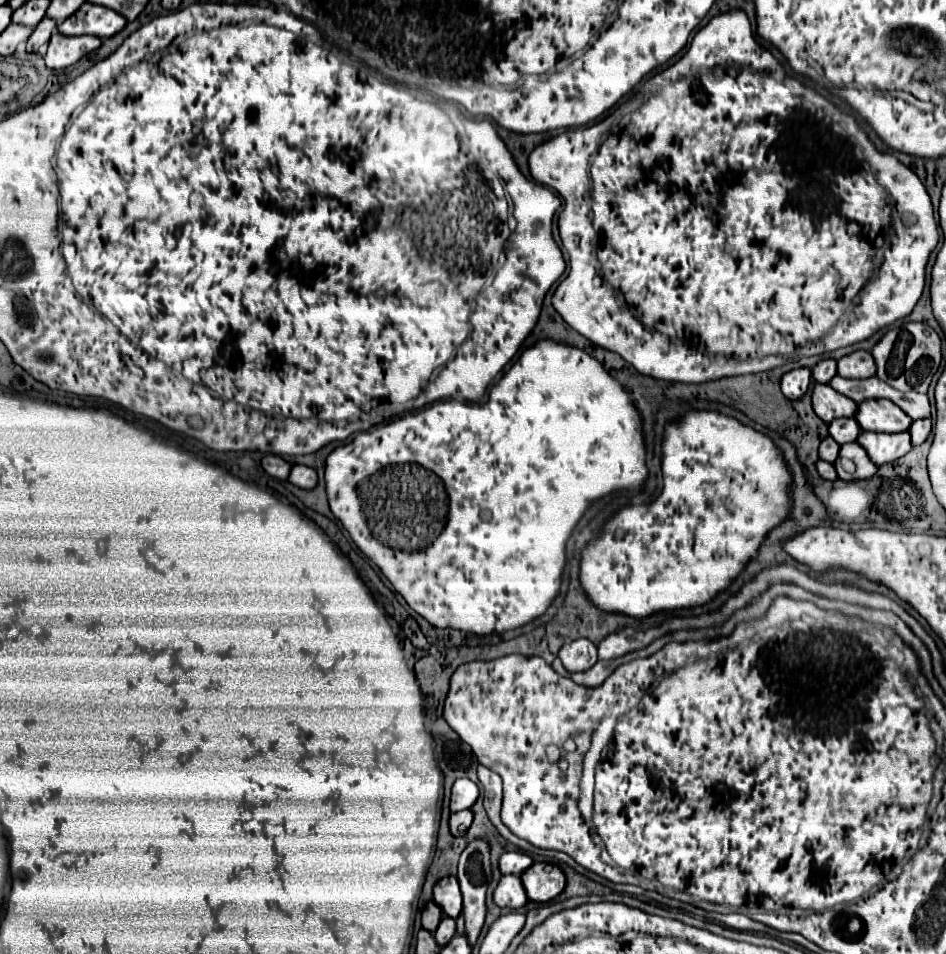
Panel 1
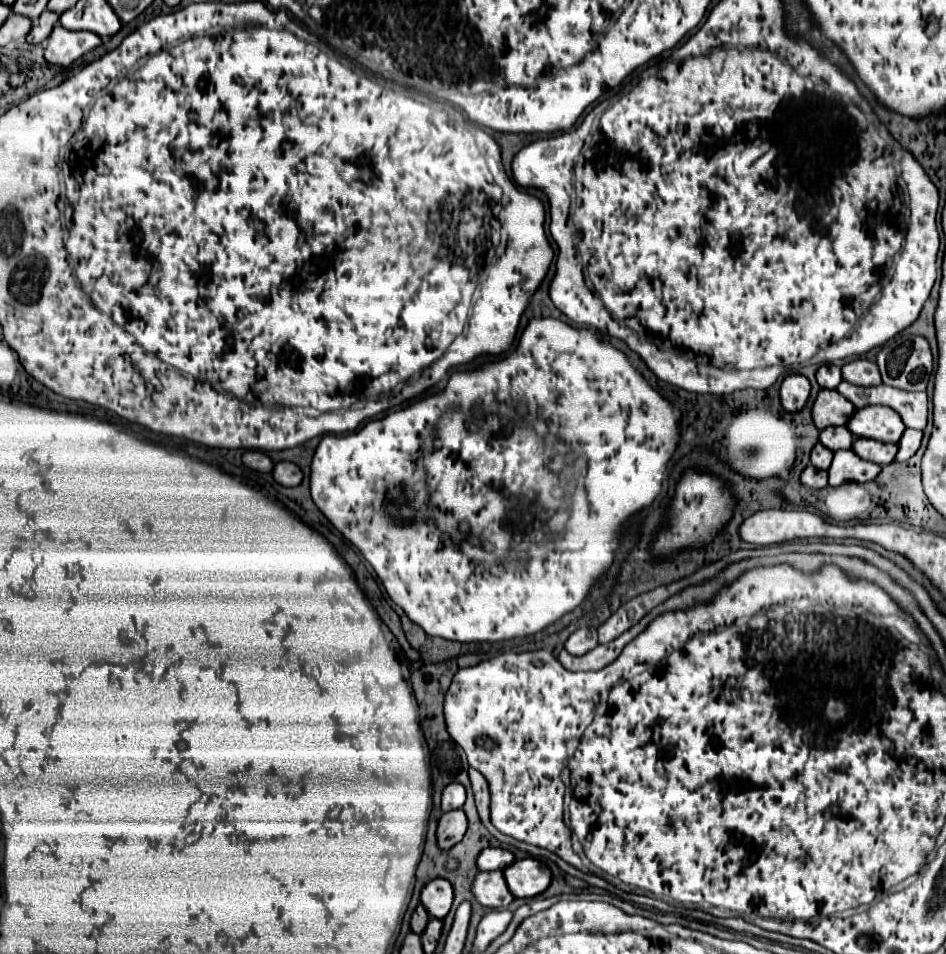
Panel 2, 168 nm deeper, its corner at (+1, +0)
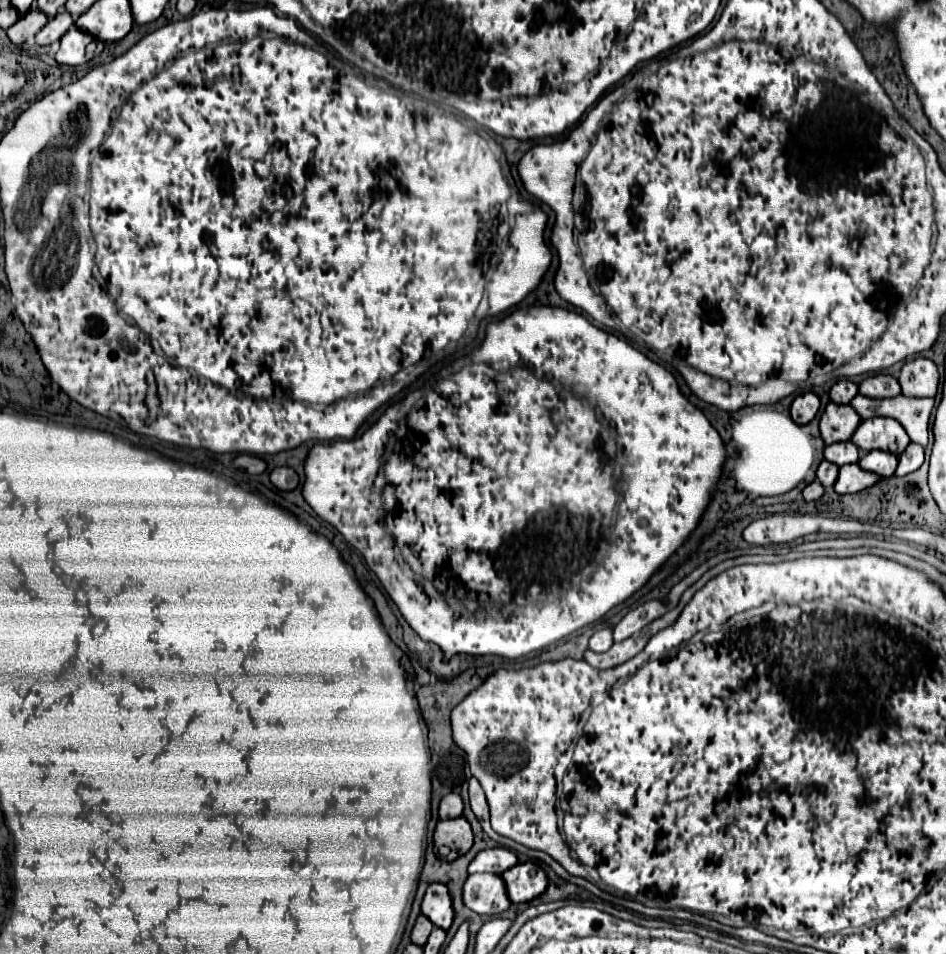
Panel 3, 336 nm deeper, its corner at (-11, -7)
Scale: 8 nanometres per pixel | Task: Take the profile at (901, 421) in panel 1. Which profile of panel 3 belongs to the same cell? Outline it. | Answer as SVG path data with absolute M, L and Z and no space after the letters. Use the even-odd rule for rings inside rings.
M871 417L871 419L865 419L859 423L851 441L861 451L881 449L881 451L901 455L907 449L911 439L909 439L907 431L901 427L901 423L897 423L895 419Z

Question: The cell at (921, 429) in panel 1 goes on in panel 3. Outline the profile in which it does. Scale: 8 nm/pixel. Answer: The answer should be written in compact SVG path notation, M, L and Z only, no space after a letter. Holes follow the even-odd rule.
M909 443L909 447L903 451L901 459L899 459L899 467L895 471L897 477L909 475L913 471L917 471L923 465L923 447L917 443Z

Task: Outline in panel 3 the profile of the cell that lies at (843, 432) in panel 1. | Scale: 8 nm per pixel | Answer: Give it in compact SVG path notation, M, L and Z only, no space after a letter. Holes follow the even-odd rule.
M845 441L845 443L833 443L833 445L827 445L825 447L825 459L843 467L847 463L857 463L859 459L859 449L851 443L851 441Z

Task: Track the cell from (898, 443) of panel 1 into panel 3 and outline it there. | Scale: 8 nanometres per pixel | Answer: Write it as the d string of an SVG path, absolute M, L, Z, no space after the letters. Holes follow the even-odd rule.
M877 449L867 451L859 459L861 469L877 473L881 477L891 477L895 473L895 469L897 469L897 463L899 463L899 459L895 455L889 455L889 451L877 451Z

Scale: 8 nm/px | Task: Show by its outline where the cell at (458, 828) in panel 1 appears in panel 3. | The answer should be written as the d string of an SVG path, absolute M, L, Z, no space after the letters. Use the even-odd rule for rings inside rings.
M465 817L439 821L435 827L435 853L445 861L455 861L473 845L473 829Z

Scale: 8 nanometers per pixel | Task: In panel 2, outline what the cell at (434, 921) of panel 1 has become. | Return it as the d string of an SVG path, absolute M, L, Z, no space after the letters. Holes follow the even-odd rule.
M419 904L419 906L415 908L413 916L411 916L411 930L413 930L415 934L421 934L421 932L425 930L425 926L427 926L427 920L429 920L429 914L425 914L425 908Z

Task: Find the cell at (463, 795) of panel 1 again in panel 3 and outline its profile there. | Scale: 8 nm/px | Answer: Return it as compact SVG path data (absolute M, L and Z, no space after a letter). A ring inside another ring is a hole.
M457 793L445 795L439 805L439 817L453 819L453 817L461 817L461 815L463 815L463 797Z

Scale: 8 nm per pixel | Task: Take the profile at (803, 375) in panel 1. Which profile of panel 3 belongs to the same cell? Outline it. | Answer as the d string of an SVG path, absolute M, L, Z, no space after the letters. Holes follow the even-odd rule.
M807 391L807 393L801 393L795 397L795 401L791 403L791 419L799 425L805 425L809 423L817 411L819 411L819 395L813 393L813 391Z

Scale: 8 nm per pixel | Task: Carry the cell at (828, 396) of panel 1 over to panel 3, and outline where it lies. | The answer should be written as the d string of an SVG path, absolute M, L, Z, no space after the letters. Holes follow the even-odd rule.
M829 403L821 415L821 437L825 445L849 441L859 423L861 417L857 415L857 411L853 411L851 405Z

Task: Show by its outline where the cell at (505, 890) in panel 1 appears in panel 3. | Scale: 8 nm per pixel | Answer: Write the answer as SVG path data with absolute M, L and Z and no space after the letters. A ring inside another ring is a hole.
M493 873L469 875L463 885L463 901L479 915L499 915L511 907L503 879Z

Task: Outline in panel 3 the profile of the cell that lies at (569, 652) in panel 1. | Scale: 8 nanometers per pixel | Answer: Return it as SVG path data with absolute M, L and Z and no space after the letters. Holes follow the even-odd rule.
M601 629L589 639L589 649L595 653L603 653L613 645L613 635L611 629Z

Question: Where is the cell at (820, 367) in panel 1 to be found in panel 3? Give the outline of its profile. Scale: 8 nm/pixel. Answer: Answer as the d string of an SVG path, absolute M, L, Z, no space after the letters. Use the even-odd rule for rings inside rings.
M839 379L831 387L829 395L831 395L833 403L849 403L857 395L857 385L853 381L849 381L849 379Z

